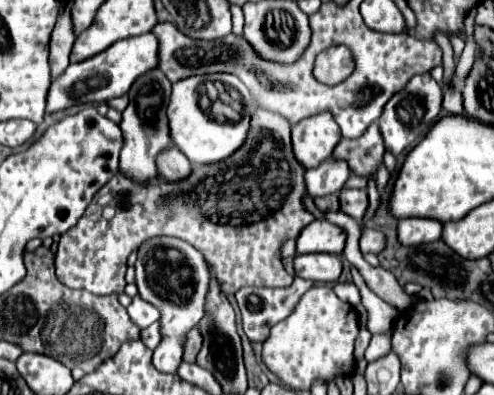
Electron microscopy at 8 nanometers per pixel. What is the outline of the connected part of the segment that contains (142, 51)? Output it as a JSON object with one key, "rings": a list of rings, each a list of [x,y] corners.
{"rings":[[[152,33],[122,39],[114,45],[110,45],[110,49],[104,49],[102,53],[98,53],[86,61],[70,63],[66,67],[66,71],[60,77],[56,77],[50,85],[46,113],[56,113],[56,111],[64,111],[64,109],[70,109],[76,105],[100,103],[100,101],[108,101],[112,97],[120,97],[120,95],[128,93],[130,85],[134,83],[134,79],[138,75],[142,75],[144,71],[148,71],[156,65],[158,65],[158,39]]]}

